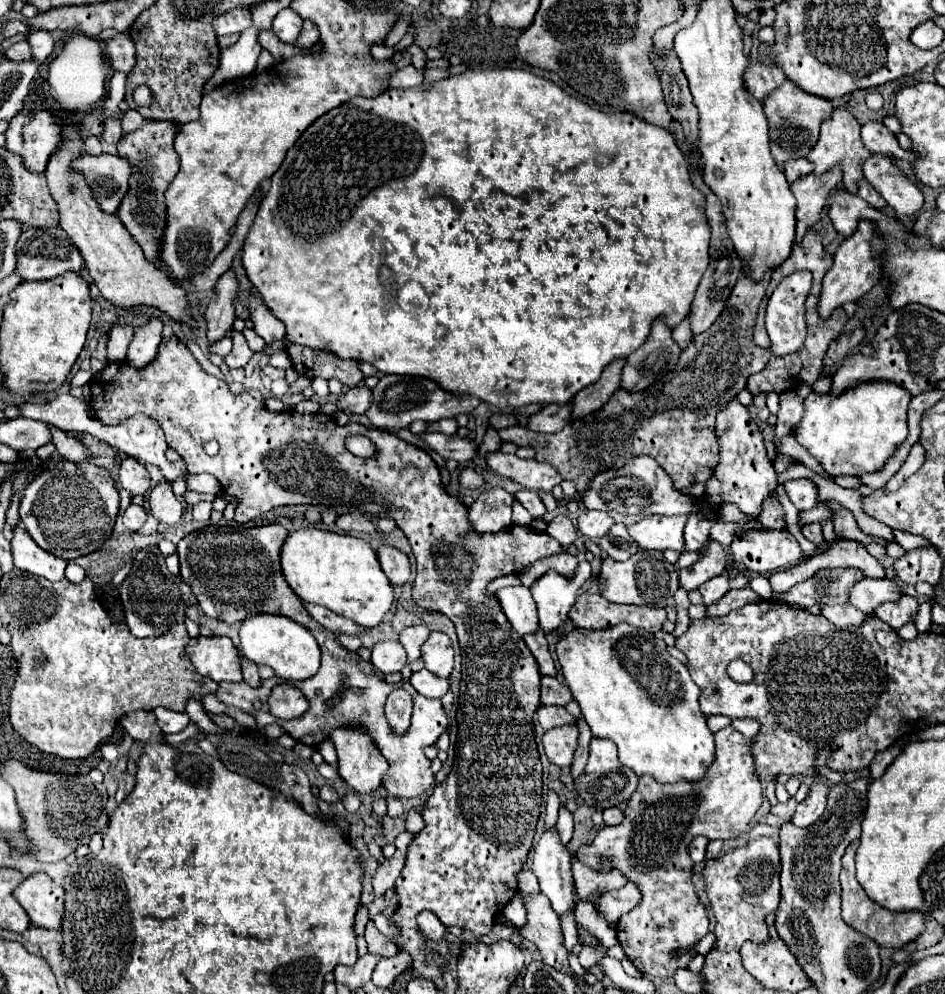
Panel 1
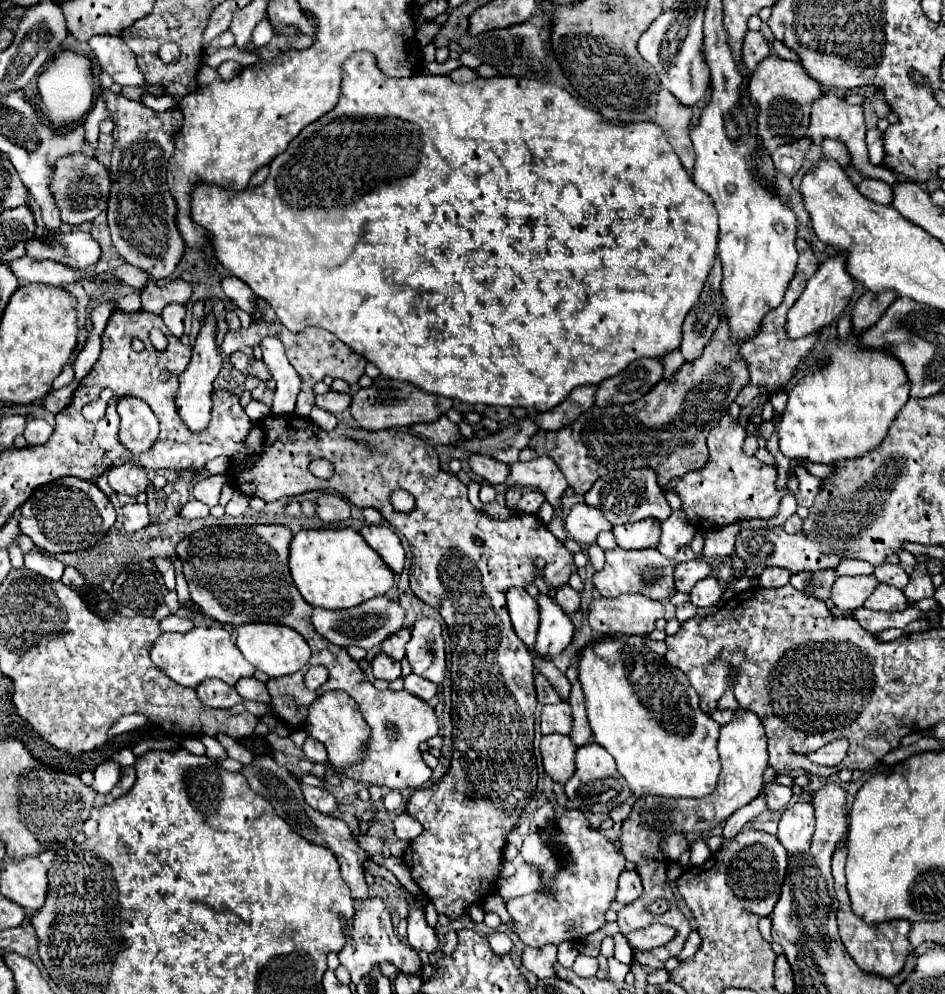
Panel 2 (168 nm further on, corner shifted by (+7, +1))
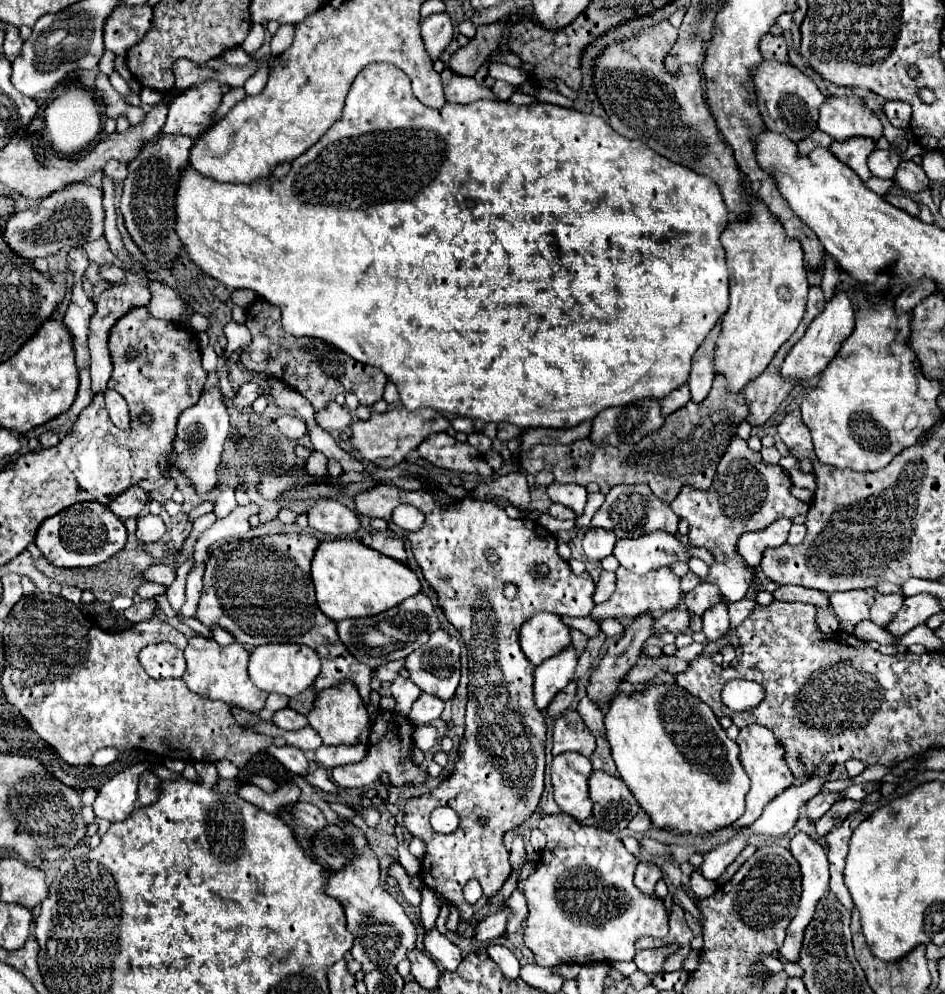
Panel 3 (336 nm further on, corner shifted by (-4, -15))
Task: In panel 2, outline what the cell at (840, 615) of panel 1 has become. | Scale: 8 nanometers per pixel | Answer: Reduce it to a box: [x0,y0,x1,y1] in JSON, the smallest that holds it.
[850,606,926,634]

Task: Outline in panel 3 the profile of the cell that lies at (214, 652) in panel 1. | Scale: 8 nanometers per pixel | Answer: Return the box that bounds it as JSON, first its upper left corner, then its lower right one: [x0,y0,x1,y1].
[183,636,267,712]

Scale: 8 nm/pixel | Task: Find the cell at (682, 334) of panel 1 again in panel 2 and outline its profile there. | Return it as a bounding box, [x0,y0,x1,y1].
[662,348,684,376]

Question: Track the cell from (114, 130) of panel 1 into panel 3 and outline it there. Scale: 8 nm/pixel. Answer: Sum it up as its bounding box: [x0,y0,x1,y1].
[103,160,127,184]

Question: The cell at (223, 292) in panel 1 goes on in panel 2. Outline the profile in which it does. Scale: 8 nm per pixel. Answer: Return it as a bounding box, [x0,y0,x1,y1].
[176,312,222,432]

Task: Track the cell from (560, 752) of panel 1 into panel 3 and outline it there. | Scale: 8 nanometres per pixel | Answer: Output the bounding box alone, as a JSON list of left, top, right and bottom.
[551,752,593,822]

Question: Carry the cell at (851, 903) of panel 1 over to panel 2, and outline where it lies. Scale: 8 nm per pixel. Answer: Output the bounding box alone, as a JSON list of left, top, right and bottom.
[832,846,914,978]

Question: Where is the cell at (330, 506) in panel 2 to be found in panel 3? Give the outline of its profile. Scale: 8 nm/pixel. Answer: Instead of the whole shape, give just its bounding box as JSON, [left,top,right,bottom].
[307,498,361,538]

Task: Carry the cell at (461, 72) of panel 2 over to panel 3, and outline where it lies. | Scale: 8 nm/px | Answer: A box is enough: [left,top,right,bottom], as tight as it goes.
[493,80,517,100]

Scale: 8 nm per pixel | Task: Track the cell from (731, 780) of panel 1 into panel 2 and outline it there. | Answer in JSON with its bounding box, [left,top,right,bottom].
[618,710,768,970]

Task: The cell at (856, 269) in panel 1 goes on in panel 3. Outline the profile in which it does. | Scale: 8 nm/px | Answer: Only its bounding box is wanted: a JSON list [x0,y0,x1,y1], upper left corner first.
[781,292,855,380]

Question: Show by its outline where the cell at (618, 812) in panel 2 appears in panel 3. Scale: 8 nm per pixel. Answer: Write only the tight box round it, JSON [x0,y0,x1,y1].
[629,810,653,832]

